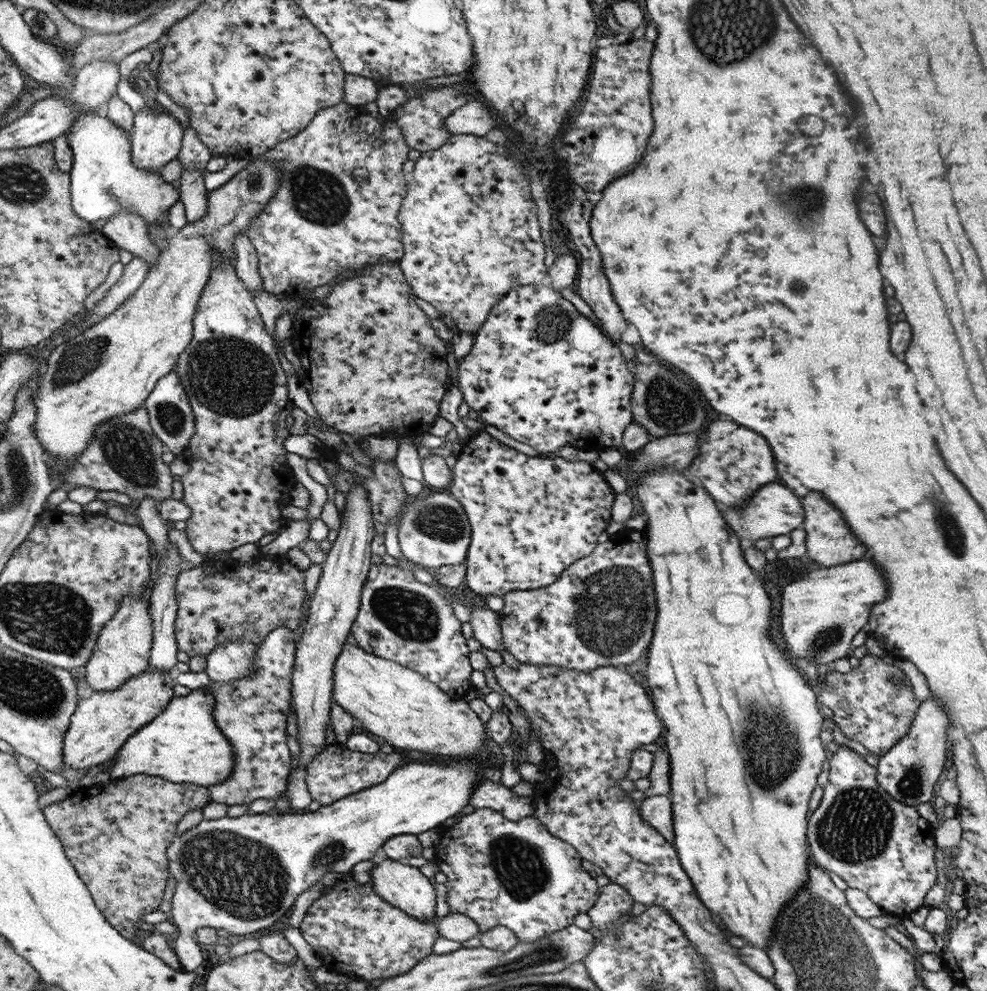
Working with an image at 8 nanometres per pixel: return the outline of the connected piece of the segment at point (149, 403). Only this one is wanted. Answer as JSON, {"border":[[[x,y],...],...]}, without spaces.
{"border":[[[176,366],[173,372],[170,372],[158,382],[157,388],[149,394],[144,406],[149,411],[150,423],[158,440],[165,443],[170,448],[170,452],[175,455],[184,453],[186,448],[189,448],[190,440],[193,440],[194,433],[197,432],[197,418],[193,414],[192,404],[189,402],[185,385],[181,383],[181,379],[176,373]]]}

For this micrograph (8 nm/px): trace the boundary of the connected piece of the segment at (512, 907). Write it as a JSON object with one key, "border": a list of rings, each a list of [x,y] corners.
{"border":[[[479,808],[470,814],[461,815],[460,820],[452,825],[450,829],[442,831],[442,837],[436,846],[436,855],[437,860],[435,862],[438,868],[447,876],[445,885],[449,891],[447,902],[450,904],[451,912],[465,914],[468,918],[474,920],[479,926],[480,933],[488,932],[488,930],[492,930],[496,926],[506,926],[516,934],[518,942],[533,943],[538,938],[544,938],[548,934],[554,934],[554,932],[570,926],[577,914],[587,913],[594,906],[601,890],[601,887],[596,883],[596,879],[582,867],[580,853],[570,843],[564,842],[560,838],[550,834],[550,831],[532,815],[518,819],[516,822],[508,820],[506,816],[502,816],[500,812],[491,808]]]}

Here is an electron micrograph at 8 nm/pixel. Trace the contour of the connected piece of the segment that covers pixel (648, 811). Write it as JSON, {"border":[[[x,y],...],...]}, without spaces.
{"border":[[[669,795],[646,797],[639,803],[640,816],[648,826],[654,827],[670,844],[674,842],[673,810]]]}

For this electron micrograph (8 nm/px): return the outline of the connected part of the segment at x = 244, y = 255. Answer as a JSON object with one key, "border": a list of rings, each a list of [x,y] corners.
{"border":[[[247,232],[237,234],[234,249],[237,251],[236,271],[238,277],[245,282],[250,294],[256,295],[258,291],[264,291],[264,282],[258,272],[258,258],[256,249],[250,241]]]}

